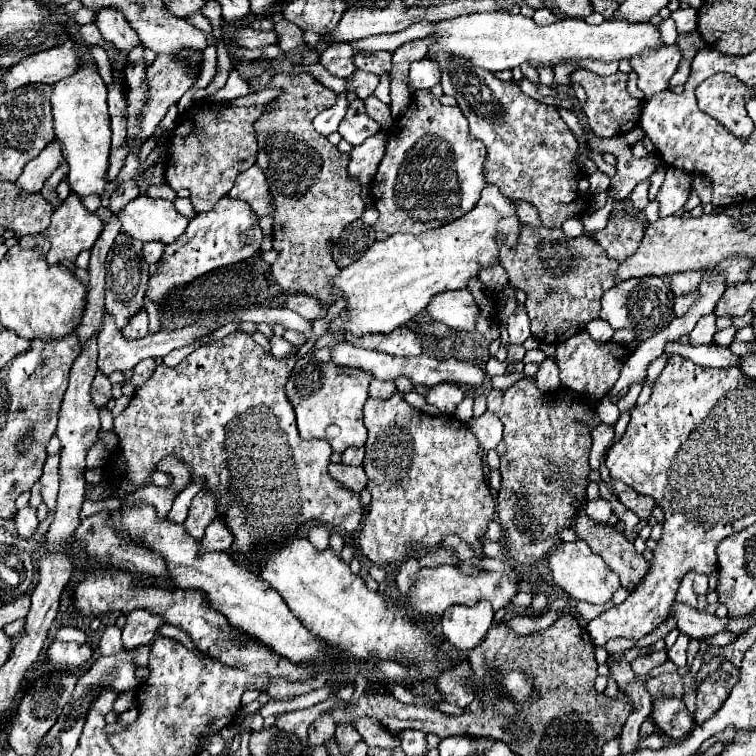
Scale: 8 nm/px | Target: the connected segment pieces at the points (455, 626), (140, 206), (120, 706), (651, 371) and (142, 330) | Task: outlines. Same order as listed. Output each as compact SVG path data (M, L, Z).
M478 602L474 606L450 606L440 624L444 636L458 650L472 650L486 636L494 620L490 602Z
M138 196L130 200L118 214L120 232L140 242L174 242L188 224L188 218L178 214L168 200Z
M130 690L130 692L122 692L118 696L118 702L114 702L114 712L120 714L120 712L126 712L130 710L132 706L136 706L136 694Z
M663 354L662 356L660 356L656 360L654 360L654 362L651 362L649 364L649 366L647 368L646 379L647 379L647 383L650 386L652 386L654 384L655 380L658 378L658 376L662 372L669 357L670 357L670 355Z
M146 310L138 312L138 314L130 320L130 324L122 330L122 334L124 334L124 338L130 338L130 340L144 338L144 336L148 334L148 314L146 314Z

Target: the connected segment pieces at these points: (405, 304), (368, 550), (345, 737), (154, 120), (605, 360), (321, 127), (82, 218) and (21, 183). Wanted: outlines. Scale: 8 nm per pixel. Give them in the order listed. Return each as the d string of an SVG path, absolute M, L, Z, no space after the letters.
M494 184L482 190L482 198L470 214L446 226L422 234L394 234L384 242L374 242L368 252L342 268L332 286L346 298L350 314L338 314L328 324L328 332L364 334L390 334L394 328L404 326L412 316L426 310L434 294L444 290L466 288L468 280L478 276L480 268L494 266L498 256L496 236L506 236L506 246L514 246L520 236L522 222L516 216L514 204L500 194Z
M394 394L386 400L368 398L364 406L364 424L368 428L368 440L364 444L364 470L368 476L372 502L358 536L362 554L378 566L398 570L400 564L412 554L412 542L416 542L416 550L422 550L440 544L450 534L460 536L478 554L482 554L480 538L486 534L488 522L496 518L496 500L492 498L492 492L486 484L478 440L466 422L444 414L428 416L412 408L402 394Z
M338 724L336 726L336 736L334 736L338 742L340 742L340 750L348 750L352 748L356 742L360 742L360 734L352 728L352 726L344 726L344 724Z
M158 54L156 60L146 66L146 106L142 108L140 130L134 136L134 146L144 144L164 118L168 106L180 100L180 96L192 88L196 76L188 76L188 64L170 60L168 54Z
M582 330L578 336L572 336L570 340L556 346L556 360L560 368L560 382L562 386L584 394L591 399L602 399L619 377L622 363L630 355L629 350L612 341L606 343L594 342L586 330Z
M342 92L342 94L338 96L336 106L320 112L320 114L314 118L314 130L316 130L318 134L322 134L322 136L328 138L332 132L338 130L338 124L340 124L340 120L344 118L346 110L348 110L348 100L346 100L346 92Z
M72 192L60 208L54 210L50 218L50 226L42 232L52 248L46 254L48 264L58 264L62 260L76 260L82 250L90 250L98 240L104 222L88 212L80 198Z
M52 142L42 150L38 158L34 158L24 166L24 172L16 180L16 186L26 194L40 194L44 180L50 178L50 174L58 168L60 162L64 162L60 142Z

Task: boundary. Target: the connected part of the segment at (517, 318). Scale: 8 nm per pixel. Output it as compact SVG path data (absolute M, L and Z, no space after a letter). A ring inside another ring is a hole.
M516 308L508 316L508 334L510 334L510 344L522 344L530 336L530 320L524 308Z

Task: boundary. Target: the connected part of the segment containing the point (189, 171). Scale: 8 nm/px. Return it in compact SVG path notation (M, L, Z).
M216 102L194 104L194 108L180 118L176 134L168 142L170 158L166 160L166 184L174 192L188 188L192 192L190 200L194 210L208 212L230 192L236 176L254 166L258 152L254 122L264 114L264 110L266 106L226 108Z

